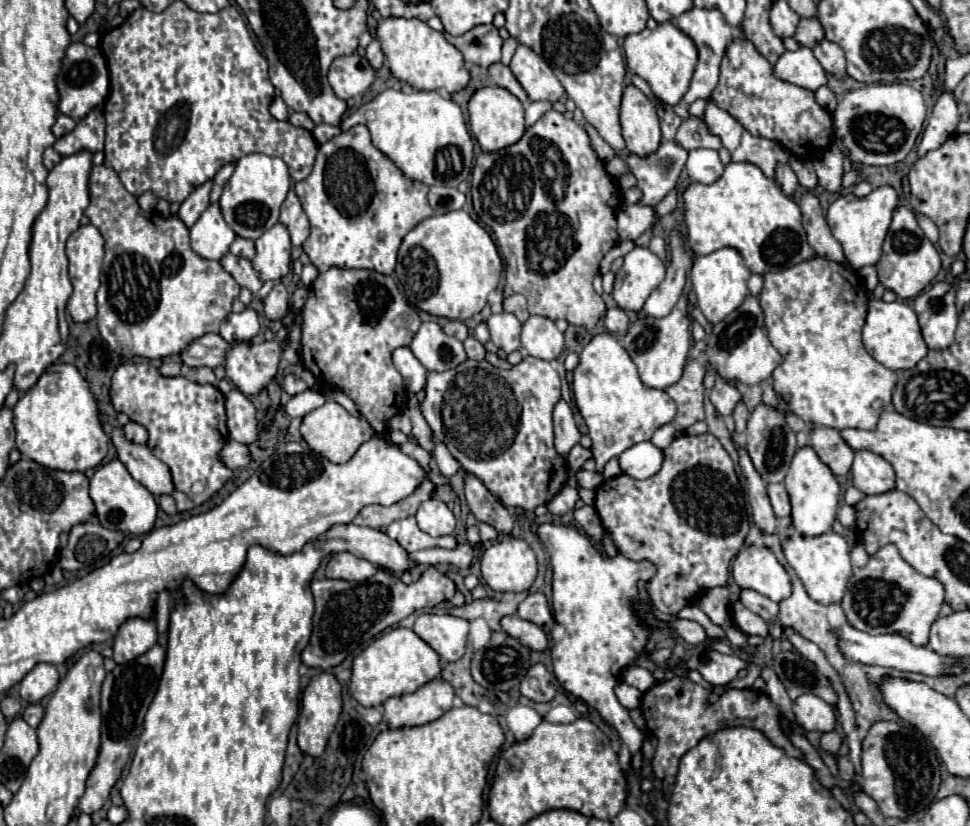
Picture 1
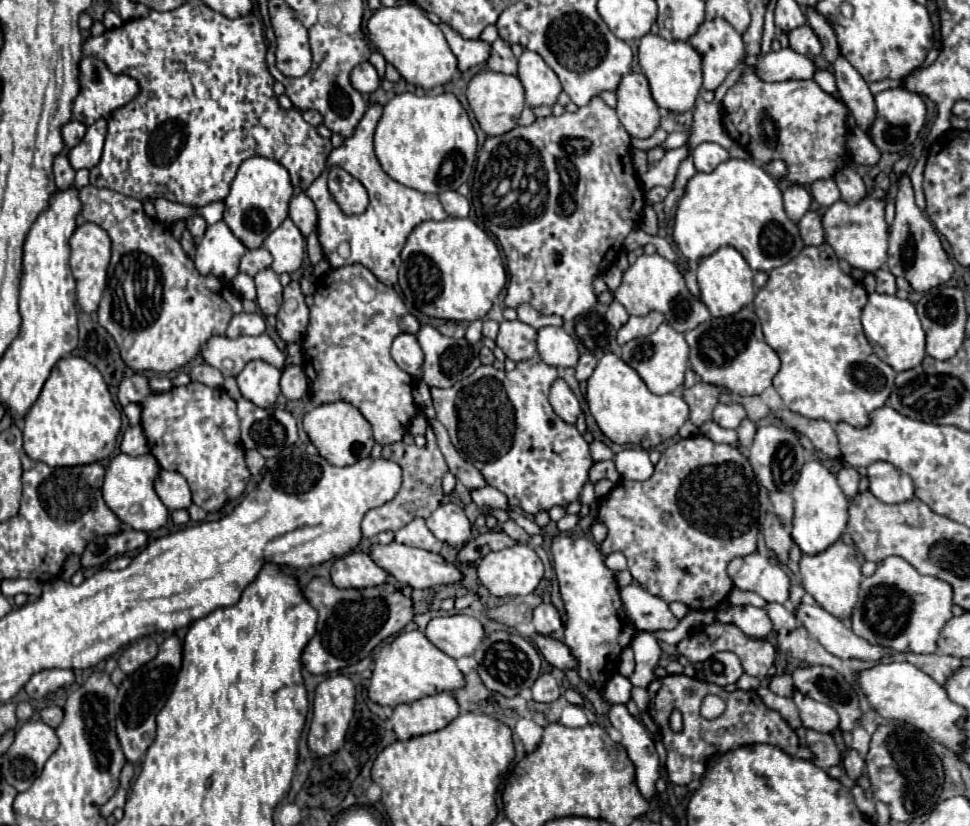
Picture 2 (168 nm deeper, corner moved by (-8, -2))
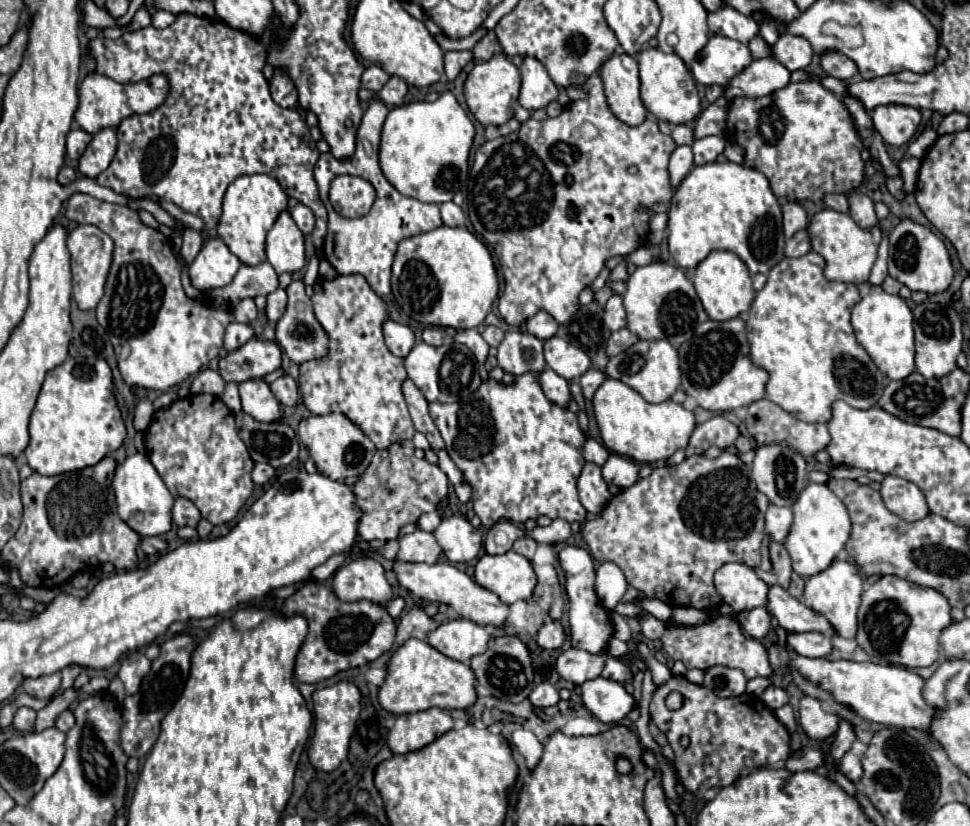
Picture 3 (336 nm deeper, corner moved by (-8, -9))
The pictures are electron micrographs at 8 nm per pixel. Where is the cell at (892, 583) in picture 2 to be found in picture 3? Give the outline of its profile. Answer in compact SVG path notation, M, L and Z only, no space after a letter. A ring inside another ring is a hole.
M884 575L862 593L856 641L868 655L880 657L886 663L928 667L938 661L938 637L950 623L950 603L942 593L894 575Z

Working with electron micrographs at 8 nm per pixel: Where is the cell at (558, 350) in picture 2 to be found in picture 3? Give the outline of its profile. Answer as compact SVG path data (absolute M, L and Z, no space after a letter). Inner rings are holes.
M550 337L544 341L544 357L548 367L566 381L578 379L590 369L590 357L560 337Z

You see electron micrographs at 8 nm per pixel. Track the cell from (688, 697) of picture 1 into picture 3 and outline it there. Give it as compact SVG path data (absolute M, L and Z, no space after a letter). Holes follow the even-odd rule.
M672 675L664 685L660 685L654 691L652 697L652 721L656 723L656 727L668 737L670 747L674 749L674 769L678 773L678 779L682 781L682 785L696 795L702 795L706 789L710 787L728 787L732 785L740 773L744 769L760 769L760 767L774 767L780 761L786 761L790 757L790 733L786 731L786 727L776 719L772 709L766 709L766 705L762 705L762 701L756 695L744 693L740 697L730 697L730 699L720 699L714 693L710 693L710 689L690 683L686 677L682 675ZM670 691L678 691L684 695L684 705L678 711L670 711L666 709L666 697ZM682 737L690 739L690 747L682 749L680 747L680 739Z

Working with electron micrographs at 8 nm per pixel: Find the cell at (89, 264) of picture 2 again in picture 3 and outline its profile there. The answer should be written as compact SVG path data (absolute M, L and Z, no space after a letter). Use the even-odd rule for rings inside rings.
M78 225L74 231L70 231L66 245L72 255L72 297L80 309L94 309L104 295L104 283L112 263L114 243L96 225Z

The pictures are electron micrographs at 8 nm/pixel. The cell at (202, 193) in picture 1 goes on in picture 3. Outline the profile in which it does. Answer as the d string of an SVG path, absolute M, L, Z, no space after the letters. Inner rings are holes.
M186 229L184 235L182 235L184 243L182 243L182 249L180 249L180 259L186 263L186 265L192 265L192 261L196 259L200 247L202 247L202 237L198 231L192 231L192 229Z

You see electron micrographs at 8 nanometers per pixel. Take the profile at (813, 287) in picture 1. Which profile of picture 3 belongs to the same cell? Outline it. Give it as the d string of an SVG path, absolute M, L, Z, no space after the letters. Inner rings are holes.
M814 251L798 259L782 259L770 269L768 281L758 291L746 321L750 359L756 367L762 367L770 375L766 383L768 399L806 423L826 423L830 419L830 405L836 399L842 399L856 409L874 407L882 395L886 379L870 355L858 345L850 325L850 307L860 297L856 285L828 281L822 271L824 259Z

